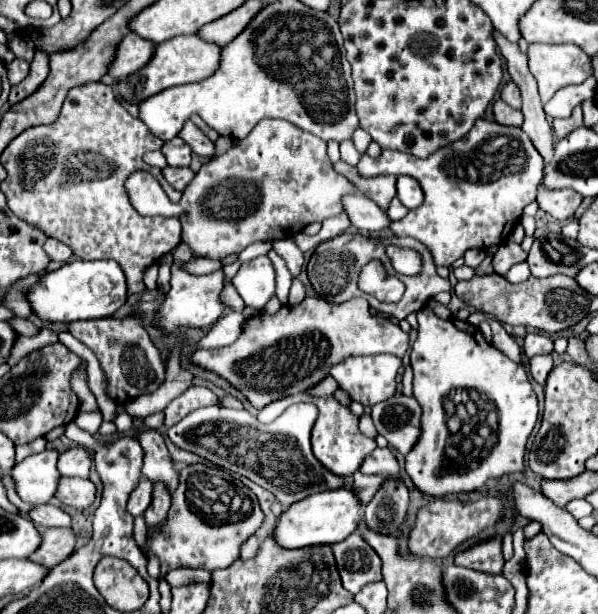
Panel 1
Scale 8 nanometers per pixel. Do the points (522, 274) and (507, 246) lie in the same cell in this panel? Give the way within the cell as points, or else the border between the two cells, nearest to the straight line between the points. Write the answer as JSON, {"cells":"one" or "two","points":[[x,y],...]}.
{"cells":"two","points":[[501,274],[507,273],[515,264],[520,264],[527,261]]}

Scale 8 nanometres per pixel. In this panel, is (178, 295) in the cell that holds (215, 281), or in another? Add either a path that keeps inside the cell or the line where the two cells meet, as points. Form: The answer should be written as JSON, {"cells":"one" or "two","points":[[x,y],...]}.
{"cells":"one","points":[[196,289]]}

